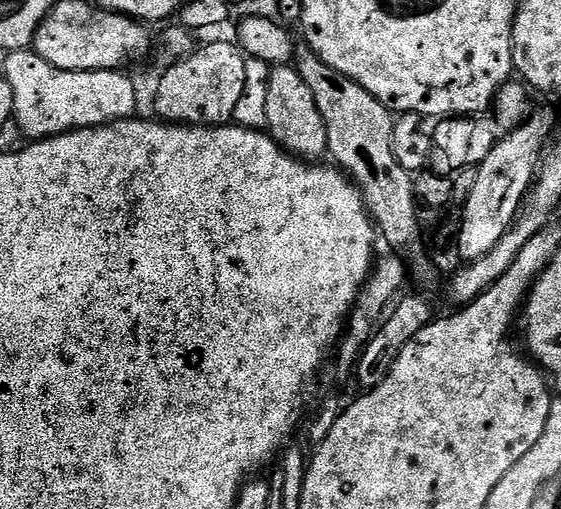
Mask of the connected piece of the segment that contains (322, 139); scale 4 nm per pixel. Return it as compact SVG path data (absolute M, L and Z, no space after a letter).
M276 66L269 74L269 90L267 93L266 122L267 131L273 140L285 152L305 161L312 162L315 156L324 156L328 151L326 142L326 122L322 122L322 114L318 114L318 102L314 102L314 94L310 94L310 86L302 82L295 67Z

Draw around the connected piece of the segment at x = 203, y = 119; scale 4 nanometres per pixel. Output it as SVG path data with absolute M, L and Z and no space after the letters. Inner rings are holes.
M233 41L197 47L191 55L164 70L154 96L155 115L167 123L191 124L193 127L229 125L244 91L246 62L247 57Z

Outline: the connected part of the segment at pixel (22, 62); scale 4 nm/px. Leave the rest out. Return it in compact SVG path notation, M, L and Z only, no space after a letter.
M27 48L7 53L6 60L2 65L2 74L14 89L15 114L13 121L30 140L48 139L51 136L72 132L78 128L95 128L115 120L131 119L137 113L135 112L138 106L136 86L124 75L126 73L117 69L87 73L62 71L61 68L50 66L34 50Z

